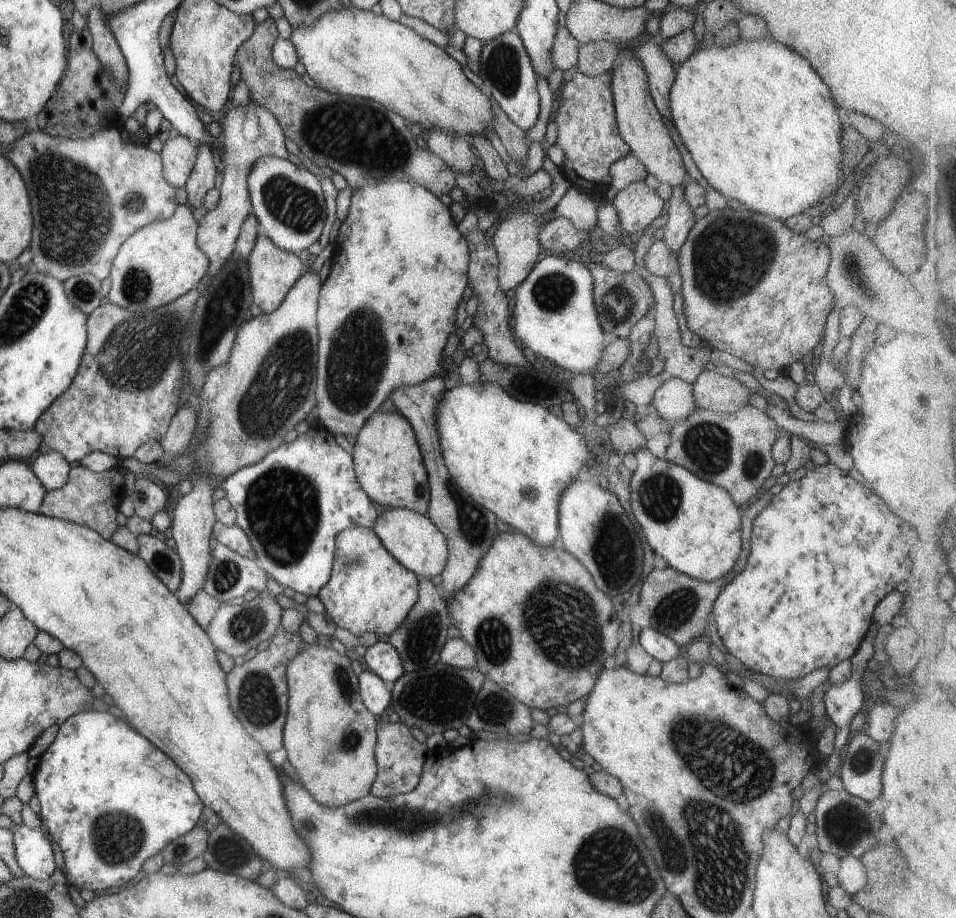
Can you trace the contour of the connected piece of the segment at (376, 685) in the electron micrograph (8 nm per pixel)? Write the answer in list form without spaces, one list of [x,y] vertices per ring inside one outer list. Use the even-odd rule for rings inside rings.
[[[367,670],[361,671],[357,677],[359,694],[365,708],[371,712],[373,716],[381,714],[391,698],[391,684],[387,684],[381,680],[373,672]]]

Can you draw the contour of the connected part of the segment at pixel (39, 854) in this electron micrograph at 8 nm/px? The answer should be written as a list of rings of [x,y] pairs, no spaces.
[[[25,825],[15,827],[12,831],[15,860],[25,877],[44,881],[56,869],[53,863],[51,844],[37,827]]]

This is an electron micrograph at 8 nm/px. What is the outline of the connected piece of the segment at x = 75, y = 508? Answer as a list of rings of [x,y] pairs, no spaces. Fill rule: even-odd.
[[[81,464],[70,468],[67,480],[61,488],[45,491],[37,513],[92,528],[105,540],[109,539],[118,527],[115,514],[118,513],[118,505],[123,499],[122,469],[119,466],[96,473]]]

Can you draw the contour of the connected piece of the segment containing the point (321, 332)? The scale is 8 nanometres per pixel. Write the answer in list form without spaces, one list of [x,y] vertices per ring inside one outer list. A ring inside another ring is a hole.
[[[397,181],[392,183],[376,182],[352,190],[351,203],[347,216],[338,229],[338,234],[333,242],[333,252],[329,260],[330,270],[321,282],[318,292],[316,308],[316,327],[318,334],[317,352],[315,359],[315,412],[319,425],[335,434],[356,435],[363,423],[378,410],[379,405],[389,398],[390,394],[399,387],[413,386],[422,383],[433,375],[438,375],[441,370],[441,350],[449,333],[455,330],[455,308],[461,300],[463,288],[468,284],[468,246],[463,235],[457,230],[456,224],[451,219],[449,209],[445,207],[432,192],[413,181]]]

